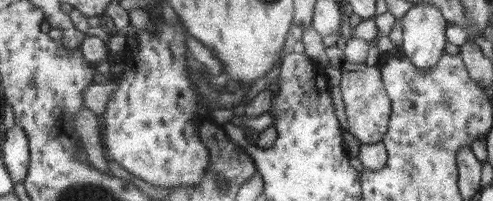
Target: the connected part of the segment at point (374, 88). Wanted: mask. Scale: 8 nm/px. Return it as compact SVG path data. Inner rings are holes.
M344 60L339 69L341 72L339 89L348 123L348 132L362 144L374 144L386 132L391 111L390 99L386 96L379 70L376 65L367 66L365 63L349 63Z

